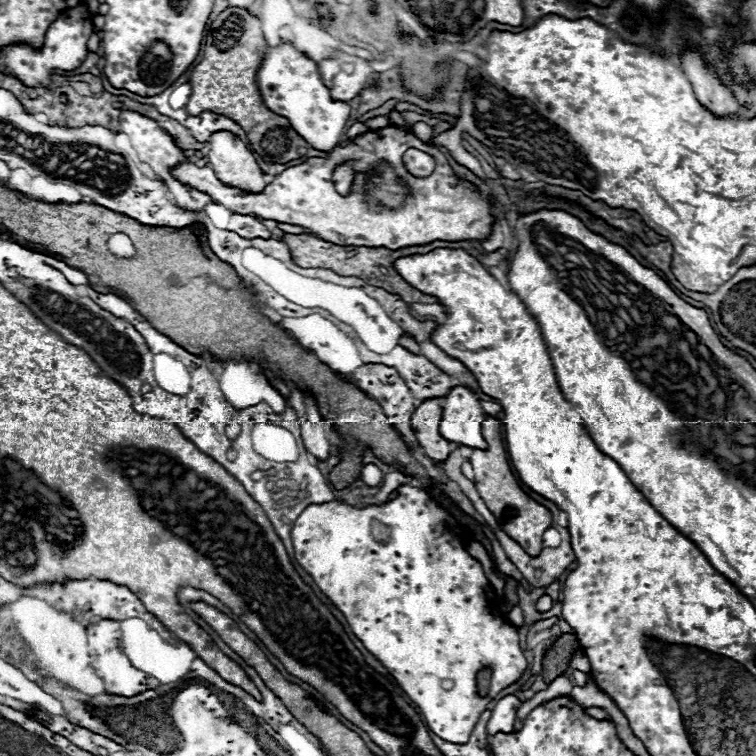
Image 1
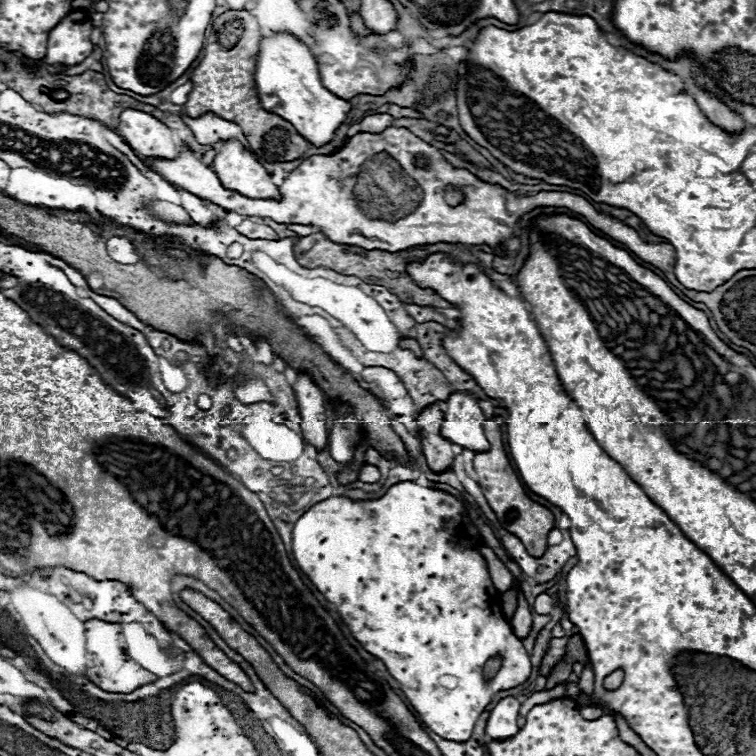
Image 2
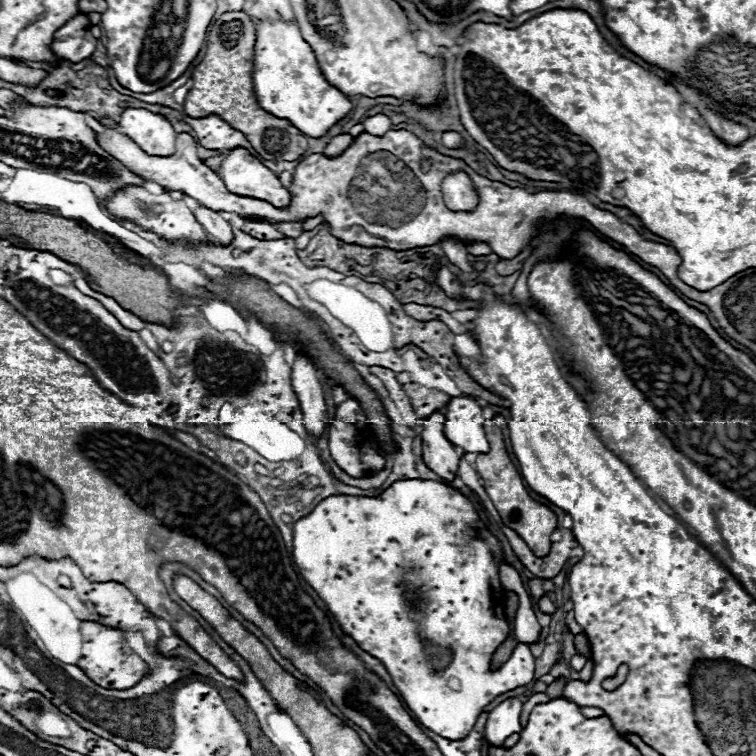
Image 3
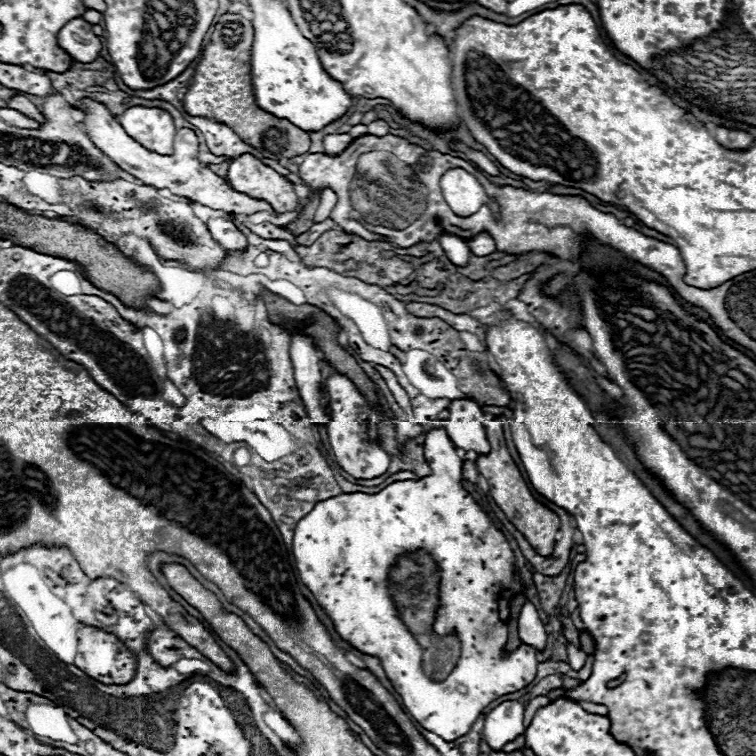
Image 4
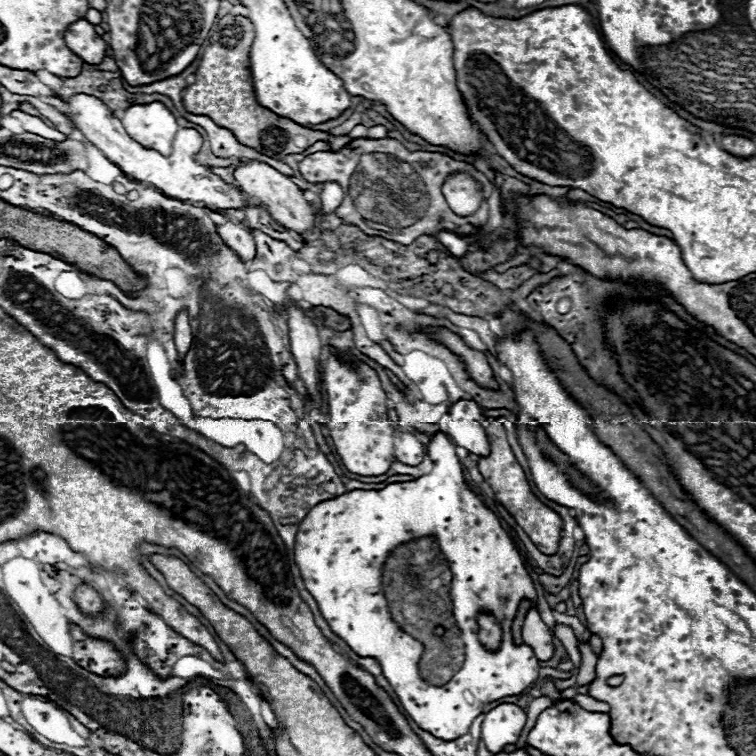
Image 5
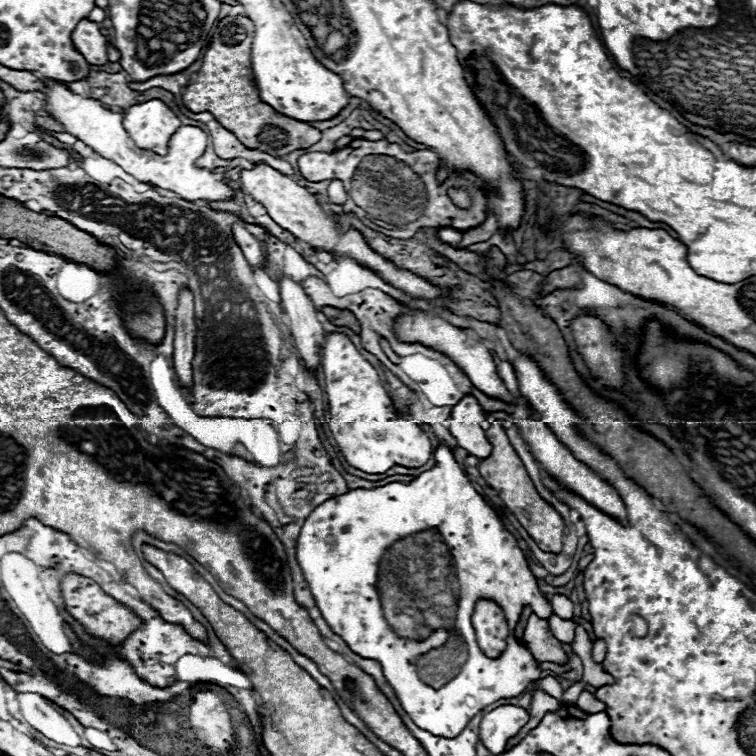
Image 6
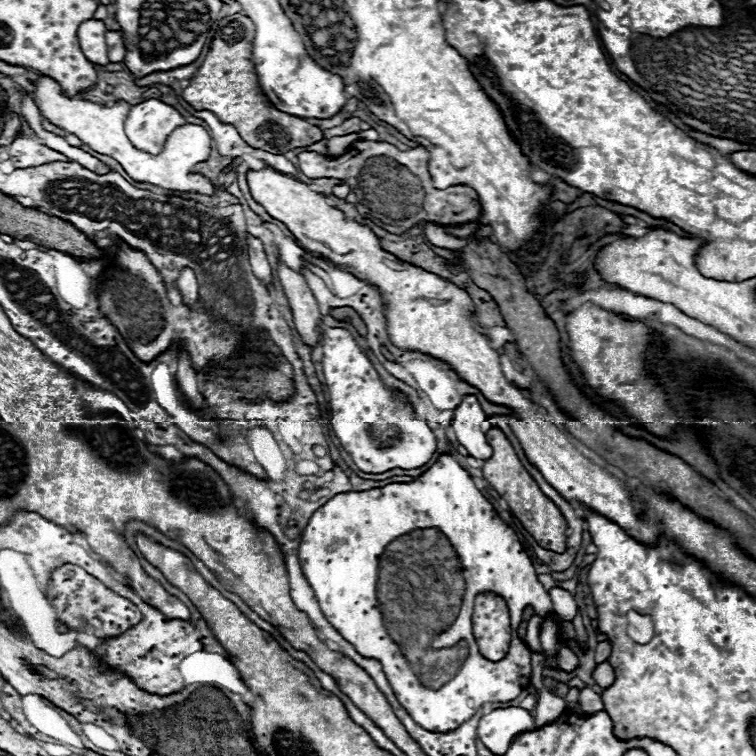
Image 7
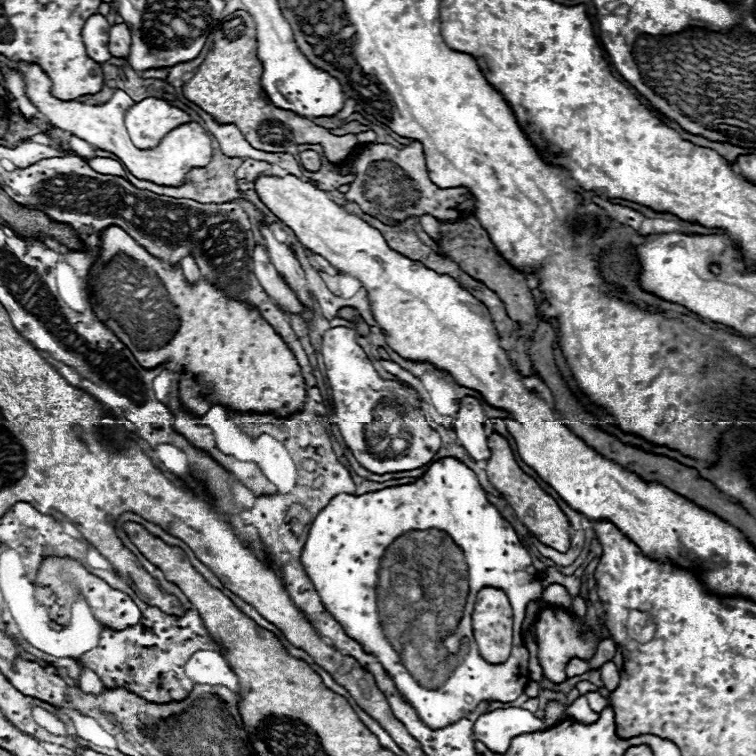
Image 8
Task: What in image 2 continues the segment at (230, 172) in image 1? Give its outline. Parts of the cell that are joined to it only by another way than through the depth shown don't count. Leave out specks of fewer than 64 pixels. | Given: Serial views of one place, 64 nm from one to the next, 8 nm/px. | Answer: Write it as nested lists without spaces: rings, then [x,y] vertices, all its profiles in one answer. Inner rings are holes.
[[[238,140],[224,142],[216,148],[212,168],[228,190],[236,190],[248,198],[282,198],[278,186],[272,182],[272,174]]]

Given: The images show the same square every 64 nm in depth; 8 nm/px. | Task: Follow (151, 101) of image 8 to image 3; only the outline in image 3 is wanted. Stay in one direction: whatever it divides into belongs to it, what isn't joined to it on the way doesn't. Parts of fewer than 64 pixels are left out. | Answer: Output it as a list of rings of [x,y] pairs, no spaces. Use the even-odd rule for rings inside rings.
[[[126,108],[118,120],[120,132],[132,138],[146,154],[174,154],[176,130],[162,116],[144,108]]]

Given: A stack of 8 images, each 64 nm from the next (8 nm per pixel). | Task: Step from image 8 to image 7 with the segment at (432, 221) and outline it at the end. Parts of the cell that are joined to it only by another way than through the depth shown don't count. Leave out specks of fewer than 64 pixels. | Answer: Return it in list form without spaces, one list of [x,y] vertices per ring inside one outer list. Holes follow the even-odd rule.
[[[424,222],[424,234],[434,246],[442,246],[442,248],[448,248],[448,250],[458,250],[458,248],[464,246],[464,244],[460,244],[458,238],[446,234],[444,228],[440,224],[434,224],[434,222]]]

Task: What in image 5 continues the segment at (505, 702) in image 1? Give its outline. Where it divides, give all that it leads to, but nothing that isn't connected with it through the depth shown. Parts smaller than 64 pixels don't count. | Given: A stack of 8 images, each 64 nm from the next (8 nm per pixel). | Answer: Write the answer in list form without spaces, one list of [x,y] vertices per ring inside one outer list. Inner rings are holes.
[[[500,704],[484,716],[482,742],[492,754],[502,752],[506,744],[514,744],[526,724],[526,710],[516,704]]]

